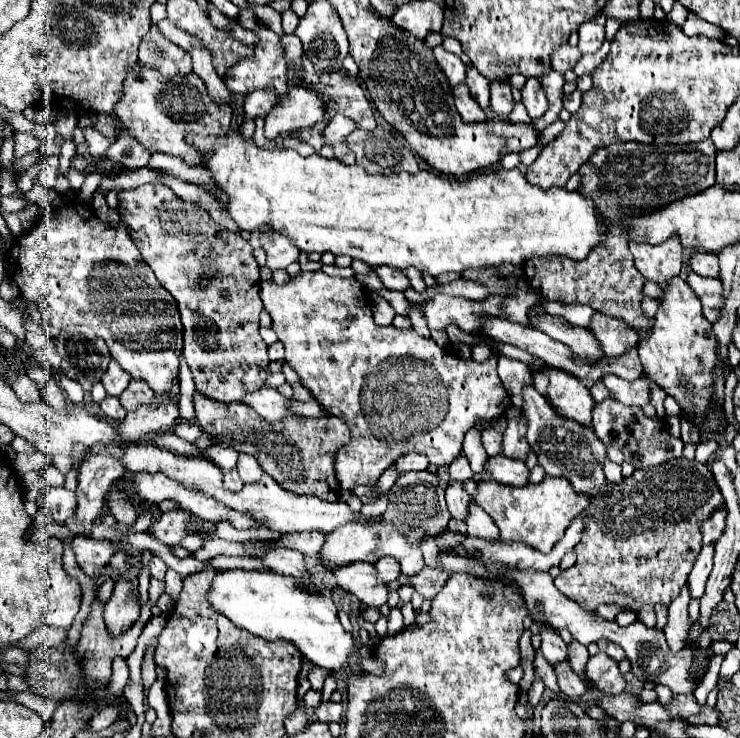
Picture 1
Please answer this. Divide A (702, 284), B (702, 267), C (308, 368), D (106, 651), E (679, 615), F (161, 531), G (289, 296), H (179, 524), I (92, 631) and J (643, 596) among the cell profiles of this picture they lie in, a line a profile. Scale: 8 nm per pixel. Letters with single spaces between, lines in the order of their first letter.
A
B
C G
D I
E
F H
J

